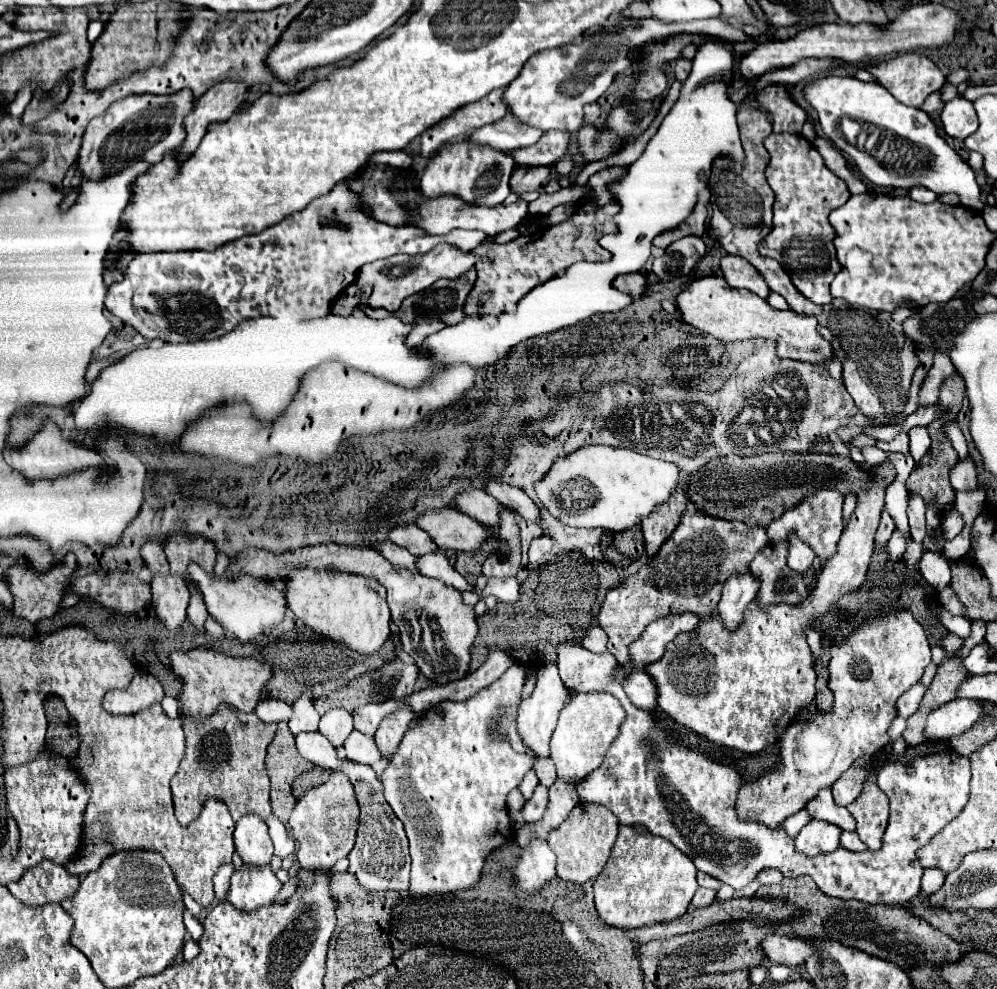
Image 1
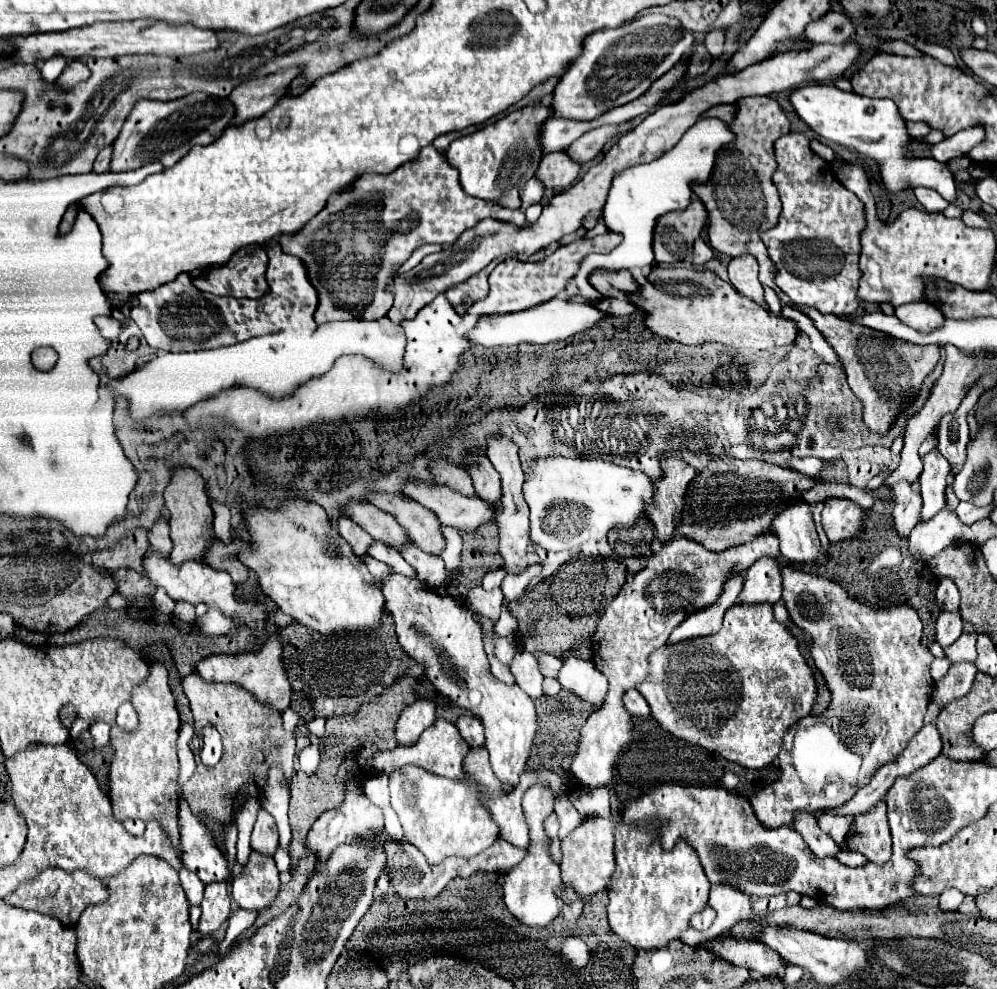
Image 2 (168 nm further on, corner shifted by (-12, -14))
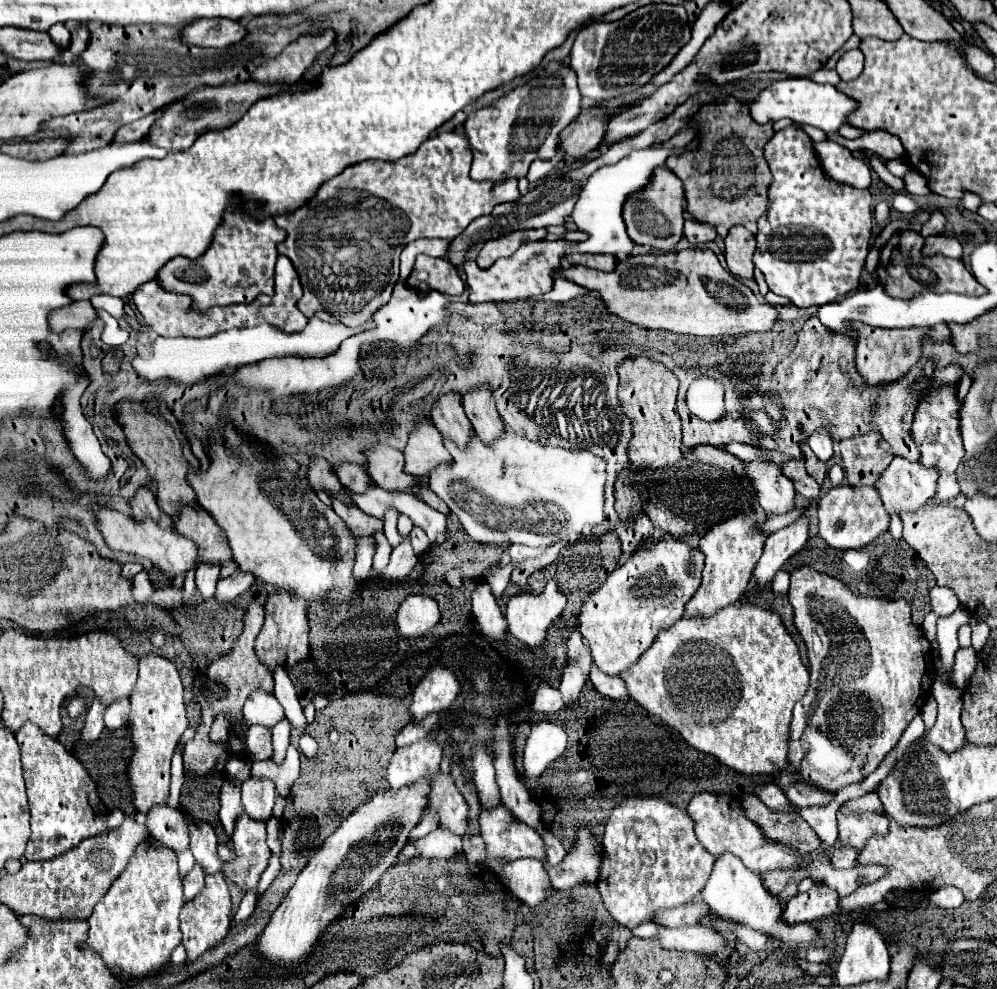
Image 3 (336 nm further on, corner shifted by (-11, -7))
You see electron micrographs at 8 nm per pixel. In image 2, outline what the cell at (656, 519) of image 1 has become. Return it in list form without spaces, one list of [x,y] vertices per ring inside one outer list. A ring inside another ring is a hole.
[[[677,457],[661,459],[661,479],[655,483],[653,505],[645,507],[647,517],[653,521],[661,541],[673,537],[675,527],[681,521],[683,497],[689,481],[695,475],[695,469]]]

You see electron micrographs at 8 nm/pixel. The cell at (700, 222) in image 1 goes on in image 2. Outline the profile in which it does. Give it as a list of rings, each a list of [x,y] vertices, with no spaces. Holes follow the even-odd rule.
[[[693,197],[693,203],[685,211],[671,211],[671,215],[661,215],[657,219],[657,227],[653,229],[653,255],[657,263],[679,263],[691,257],[693,241],[699,237],[701,229],[707,225],[707,211],[703,203]]]

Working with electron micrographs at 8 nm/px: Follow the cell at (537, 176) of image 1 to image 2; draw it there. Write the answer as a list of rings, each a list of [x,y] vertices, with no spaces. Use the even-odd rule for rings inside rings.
[[[567,149],[565,151],[551,151],[549,155],[543,155],[541,165],[537,169],[537,177],[553,189],[565,189],[569,187],[581,171],[581,165],[575,163]]]

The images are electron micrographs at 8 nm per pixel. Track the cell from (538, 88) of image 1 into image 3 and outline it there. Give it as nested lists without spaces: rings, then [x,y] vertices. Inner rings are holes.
[[[650,4],[634,10],[618,22],[592,22],[584,26],[570,52],[570,68],[578,74],[578,88],[582,98],[602,102],[618,96],[614,84],[646,82],[646,76],[654,76],[666,68],[680,48],[690,40],[690,26],[684,6]]]

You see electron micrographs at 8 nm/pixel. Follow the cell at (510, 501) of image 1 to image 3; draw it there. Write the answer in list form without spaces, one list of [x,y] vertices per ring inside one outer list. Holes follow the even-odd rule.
[[[446,394],[442,396],[430,414],[430,420],[442,434],[442,438],[452,440],[460,450],[464,450],[470,444],[470,438],[474,434],[474,428],[464,414],[462,402],[458,394]]]

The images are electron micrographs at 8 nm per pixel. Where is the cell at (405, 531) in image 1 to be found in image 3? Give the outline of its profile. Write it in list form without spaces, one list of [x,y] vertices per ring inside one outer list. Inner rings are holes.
[[[320,458],[320,460],[314,460],[308,468],[308,480],[310,480],[310,486],[316,490],[316,492],[324,492],[328,494],[330,498],[336,498],[348,506],[354,506],[352,502],[352,492],[348,488],[344,488],[338,480],[338,476],[334,474],[332,466]]]

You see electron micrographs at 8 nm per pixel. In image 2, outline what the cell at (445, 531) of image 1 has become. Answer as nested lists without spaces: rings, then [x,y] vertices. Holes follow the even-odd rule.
[[[367,493],[365,499],[381,511],[393,515],[421,551],[433,555],[439,555],[443,551],[445,539],[441,535],[441,523],[431,511],[407,497],[391,493]]]

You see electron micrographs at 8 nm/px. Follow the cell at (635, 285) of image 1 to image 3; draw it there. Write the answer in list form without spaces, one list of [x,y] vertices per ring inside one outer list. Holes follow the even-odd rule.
[[[568,254],[570,264],[582,264],[586,268],[596,268],[602,272],[616,270],[616,258],[612,254]]]

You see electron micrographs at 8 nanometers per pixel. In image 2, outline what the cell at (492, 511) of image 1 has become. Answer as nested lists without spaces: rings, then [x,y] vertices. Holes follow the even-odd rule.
[[[409,481],[403,485],[403,495],[433,511],[443,525],[451,525],[459,531],[475,531],[493,517],[491,507],[483,499],[465,497],[447,485]]]

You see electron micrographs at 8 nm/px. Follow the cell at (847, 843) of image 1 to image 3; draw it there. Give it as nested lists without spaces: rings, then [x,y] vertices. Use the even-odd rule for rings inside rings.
[[[838,846],[832,852],[832,864],[836,868],[852,868],[852,866],[856,866],[856,860],[858,860],[858,850],[854,850],[854,848]]]

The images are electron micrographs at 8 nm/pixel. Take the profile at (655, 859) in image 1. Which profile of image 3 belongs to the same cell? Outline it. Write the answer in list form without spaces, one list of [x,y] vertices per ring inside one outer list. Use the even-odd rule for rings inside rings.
[[[640,798],[620,802],[606,820],[602,846],[604,846],[604,864],[600,870],[598,888],[604,906],[608,908],[612,918],[618,924],[626,926],[628,930],[634,930],[644,922],[654,922],[654,916],[660,910],[684,906],[690,900],[698,898],[714,866],[714,856],[698,842],[694,834],[694,822],[688,816],[688,812],[662,798]]]

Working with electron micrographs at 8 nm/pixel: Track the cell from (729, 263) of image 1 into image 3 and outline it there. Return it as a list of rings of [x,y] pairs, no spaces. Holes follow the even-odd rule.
[[[732,228],[726,236],[726,264],[728,270],[736,278],[746,278],[752,280],[754,264],[752,264],[752,254],[756,250],[756,240],[746,228]]]

